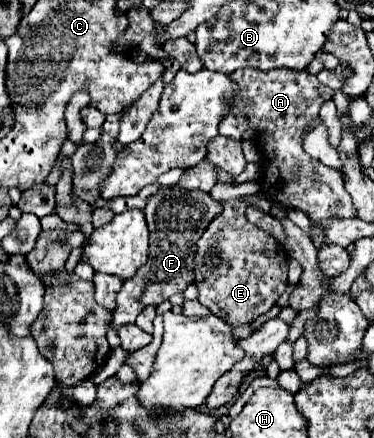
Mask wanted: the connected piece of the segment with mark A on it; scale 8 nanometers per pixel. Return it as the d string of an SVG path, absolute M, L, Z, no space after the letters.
M239 69L229 75L233 83L237 83L235 93L235 105L227 113L227 117L221 119L218 132L220 135L240 141L243 132L251 127L259 129L259 135L255 137L255 145L259 153L265 159L263 167L263 181L261 191L275 203L299 209L309 215L309 219L325 219L325 217L357 217L357 211L353 205L350 195L347 193L343 183L342 174L337 169L325 167L317 159L309 157L303 151L303 137L305 127L311 125L318 117L321 105L332 99L334 90L321 84L316 76L307 75L307 71L255 71L255 69Z

